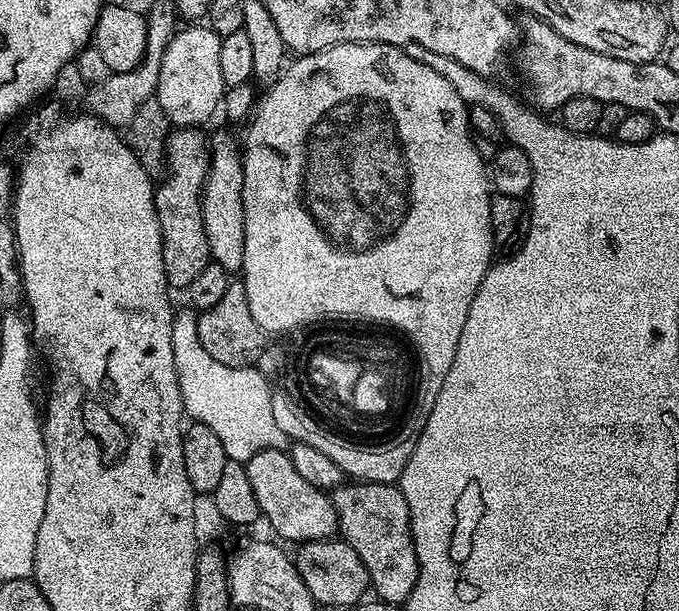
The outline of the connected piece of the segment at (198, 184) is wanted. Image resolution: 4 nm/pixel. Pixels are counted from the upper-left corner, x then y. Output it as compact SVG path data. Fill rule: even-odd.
M176 128L169 131L166 171L159 183L155 185L158 222L162 230L162 262L166 270L166 278L173 289L187 290L190 282L194 282L194 278L198 278L198 274L202 274L202 270L206 270L206 266L210 263L206 230L202 226L202 202L200 201L208 177L210 140L202 133L200 128Z

